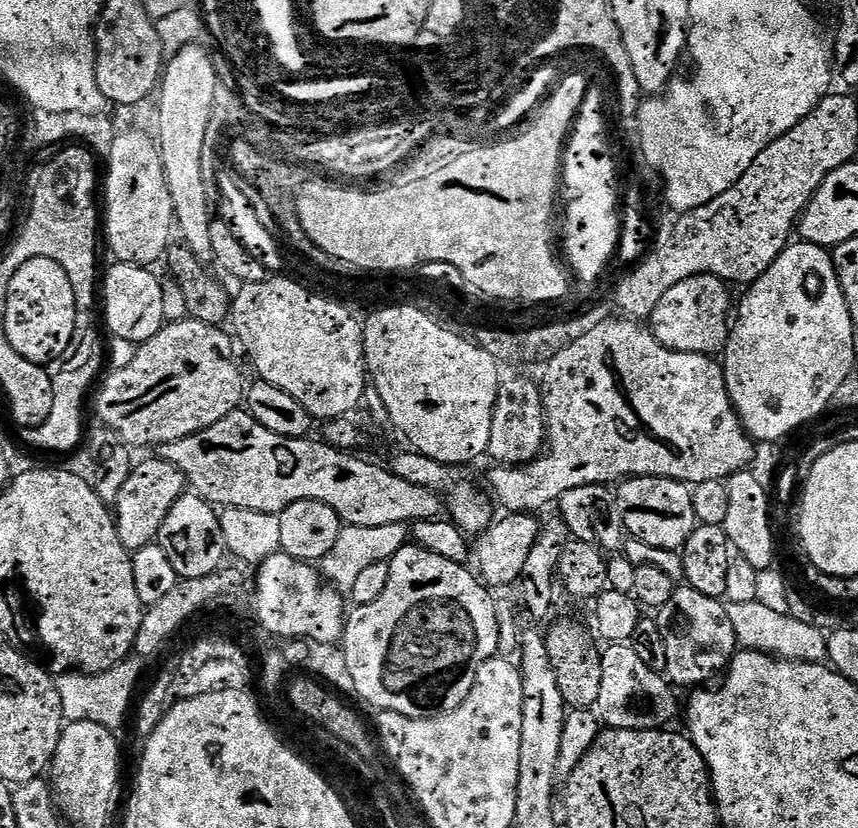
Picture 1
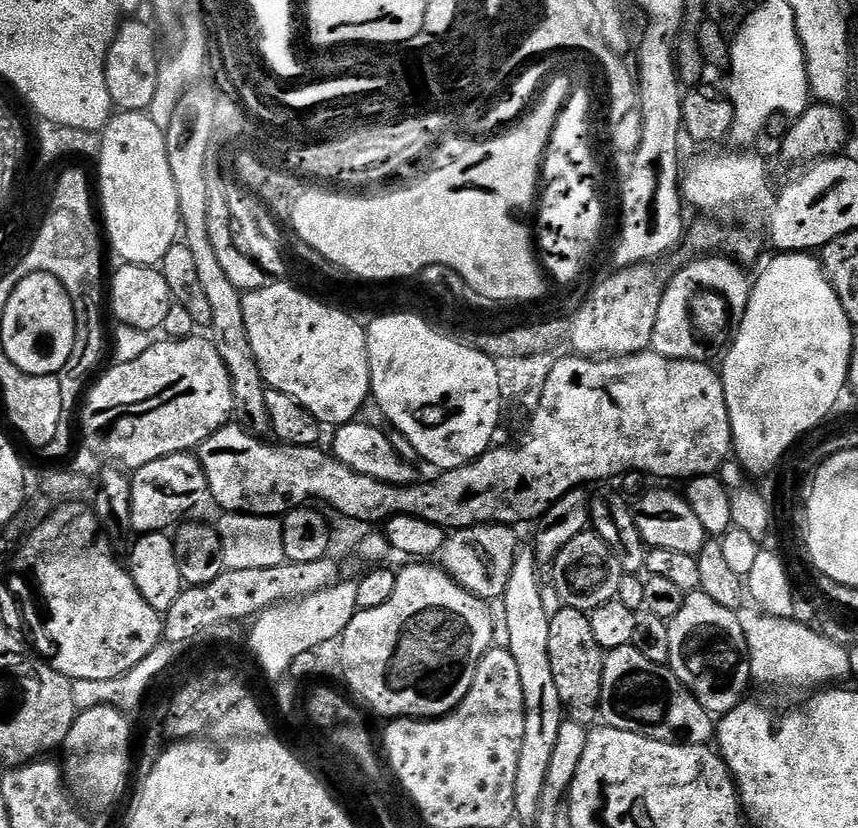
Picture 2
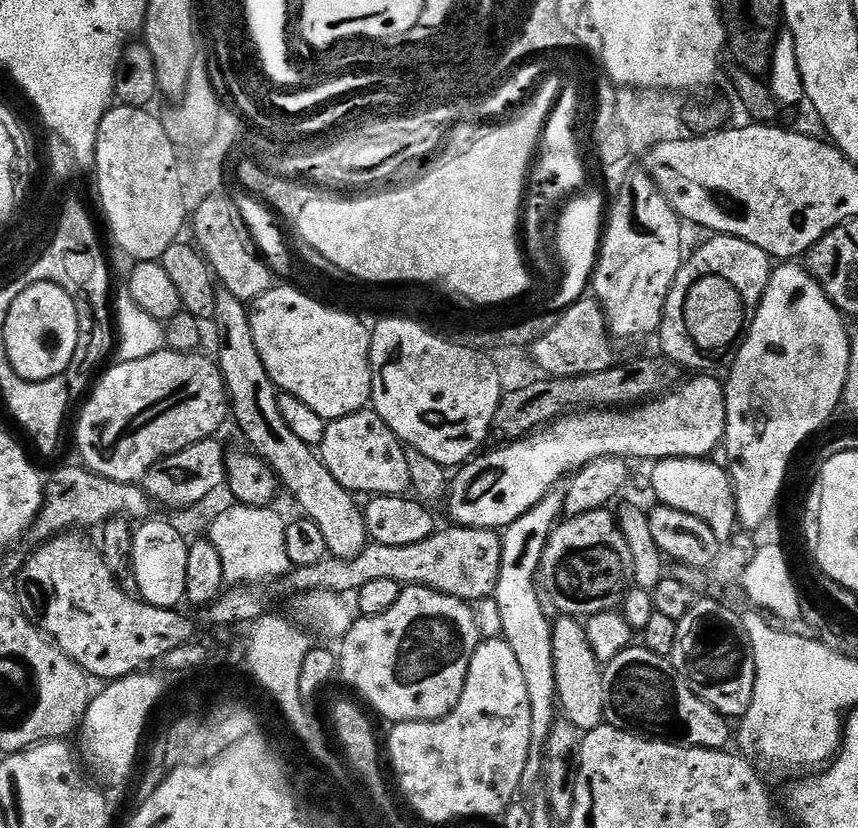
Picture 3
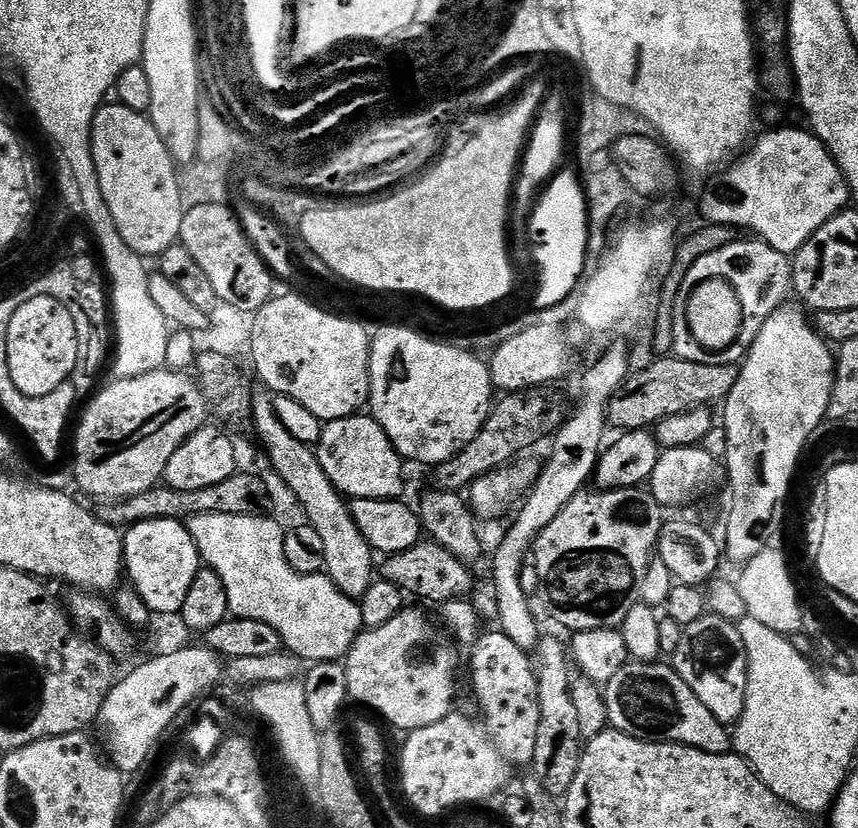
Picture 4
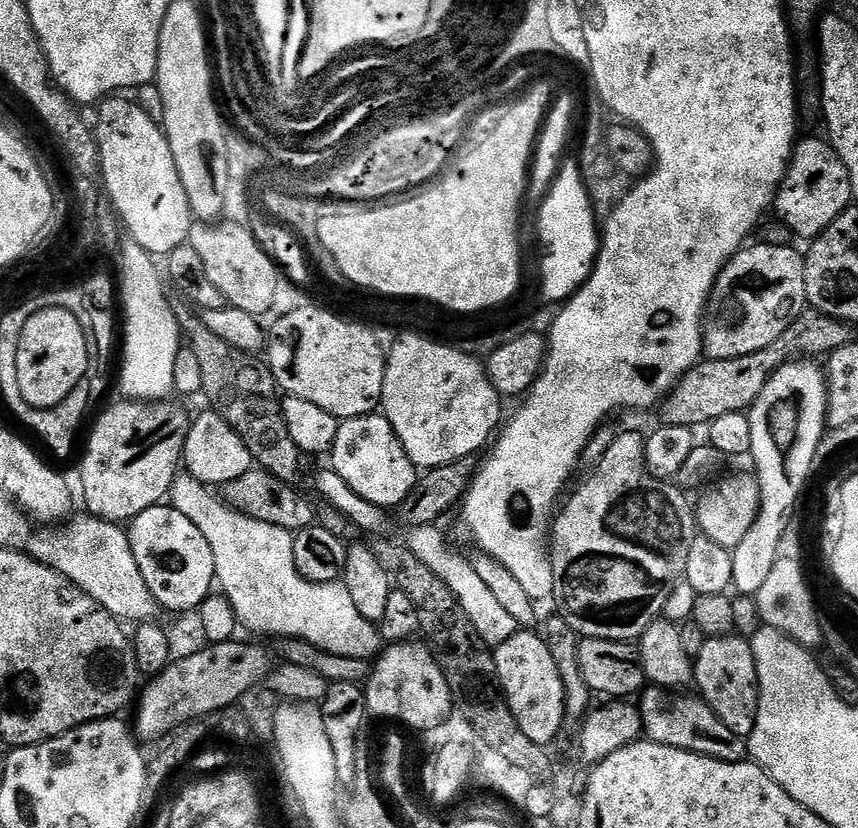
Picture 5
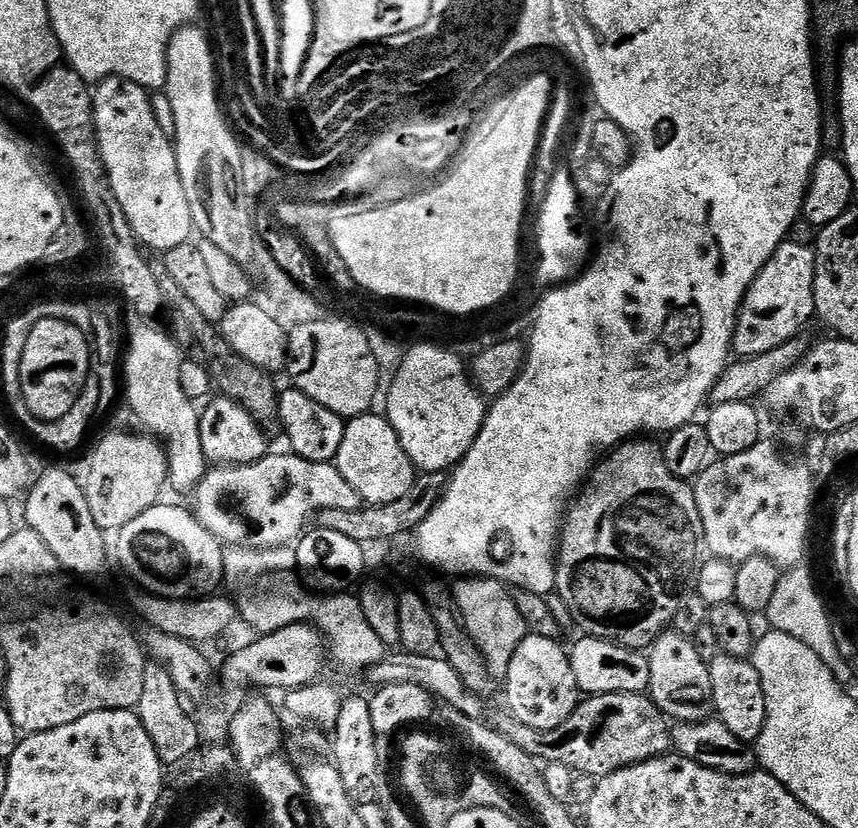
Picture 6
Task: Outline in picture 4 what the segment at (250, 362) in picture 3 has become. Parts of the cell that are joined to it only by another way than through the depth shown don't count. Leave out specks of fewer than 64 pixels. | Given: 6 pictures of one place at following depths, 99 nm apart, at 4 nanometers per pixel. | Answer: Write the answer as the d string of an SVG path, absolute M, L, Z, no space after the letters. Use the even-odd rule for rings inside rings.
M260 388L253 393L252 419L255 437L270 458L274 470L300 500L309 516L310 524L318 531L323 544L326 574L338 586L340 592L359 600L373 582L376 556L358 530L349 503L322 470L315 449L309 444L298 441L298 438L294 438L286 426L282 425L281 419L278 418L275 397L267 389Z

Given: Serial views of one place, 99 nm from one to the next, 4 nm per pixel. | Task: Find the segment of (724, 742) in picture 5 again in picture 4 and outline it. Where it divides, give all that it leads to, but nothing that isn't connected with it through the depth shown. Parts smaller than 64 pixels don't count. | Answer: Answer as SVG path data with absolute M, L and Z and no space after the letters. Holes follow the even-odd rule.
M629 662L626 666L622 666L622 670L618 670L618 674L614 674L614 678L610 678L610 682L603 685L602 691L608 711L609 725L617 732L625 732L627 736L635 736L638 740L654 740L665 744L684 744L687 748L697 748L703 752L710 754L722 754L723 752L731 753L734 748L734 740L730 735L729 729L722 722L718 722L718 718L714 718L714 714L710 714L710 710L706 710L706 706L702 706L702 701L698 699L698 694L694 694L691 683L683 675L680 676L668 664L660 664L661 662Z

